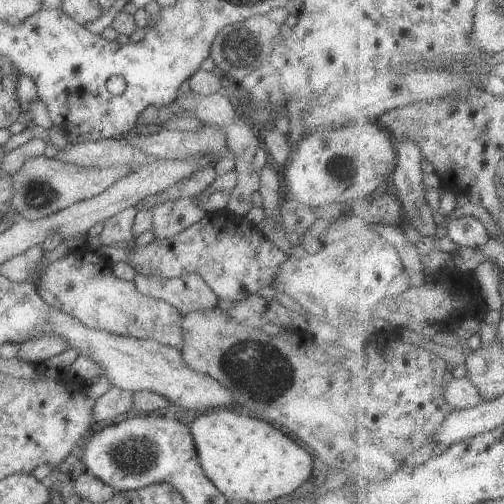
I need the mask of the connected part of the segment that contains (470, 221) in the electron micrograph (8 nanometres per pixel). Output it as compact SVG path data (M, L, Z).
M462 217L448 222L447 238L456 242L458 246L481 249L489 242L487 228L474 217Z

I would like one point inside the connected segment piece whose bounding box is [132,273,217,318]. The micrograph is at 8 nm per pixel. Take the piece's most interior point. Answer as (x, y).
(195, 295)

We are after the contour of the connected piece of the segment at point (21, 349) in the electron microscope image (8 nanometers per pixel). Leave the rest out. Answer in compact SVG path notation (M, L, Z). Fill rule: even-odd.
M41 335L22 342L17 349L16 358L40 367L45 359L67 349L67 343L60 336Z

